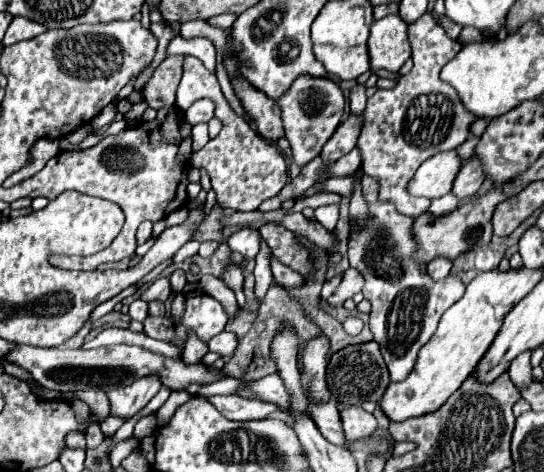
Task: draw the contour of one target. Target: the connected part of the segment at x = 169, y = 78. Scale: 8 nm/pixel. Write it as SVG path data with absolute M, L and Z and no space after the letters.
M167 56L155 70L153 78L143 88L145 100L151 108L159 110L163 106L175 104L175 92L183 76L183 62L185 56Z

